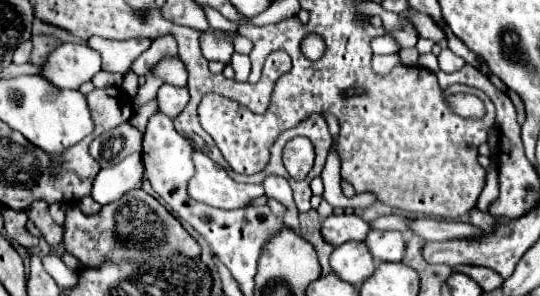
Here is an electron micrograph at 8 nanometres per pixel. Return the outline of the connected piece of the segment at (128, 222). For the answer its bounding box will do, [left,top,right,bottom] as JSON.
[63,190,201,268]

